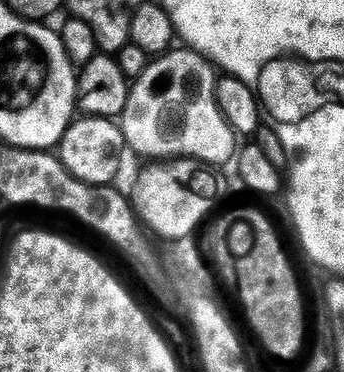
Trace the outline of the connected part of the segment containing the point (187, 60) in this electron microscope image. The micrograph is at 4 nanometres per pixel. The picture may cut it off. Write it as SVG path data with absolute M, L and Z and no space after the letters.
M172 49L165 55L160 55L154 61L148 62L145 73L141 73L139 79L134 80L130 84L127 93L127 104L121 116L121 126L123 135L126 137L127 147L135 150L139 155L152 155L150 158L155 161L166 161L172 157L177 157L177 147L171 145L175 143L175 129L177 129L177 117L173 115L169 121L169 141L161 139L161 129L159 129L159 121L163 115L163 95L159 95L159 91L151 91L151 89L167 89L161 83L171 83L171 81L181 81L183 75L203 75L203 79L209 77L209 69L213 66L210 61L204 58L197 51L190 49Z

